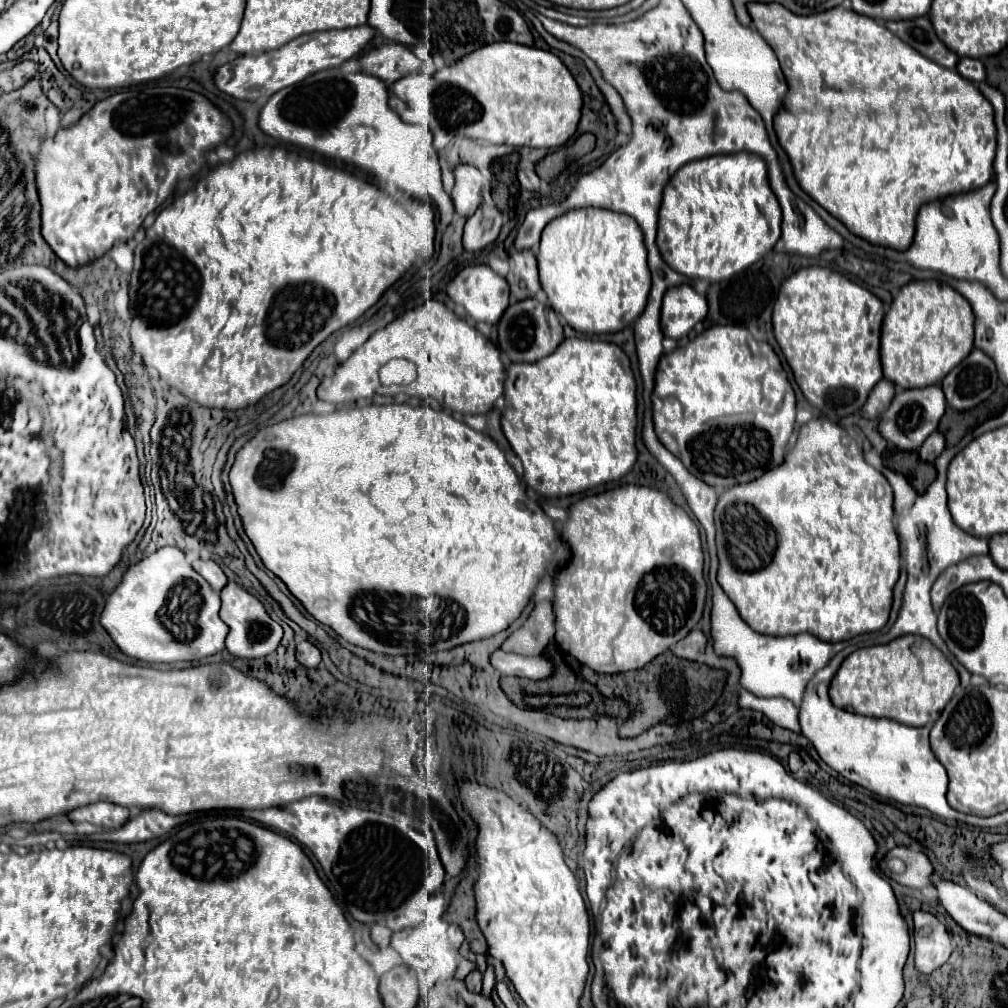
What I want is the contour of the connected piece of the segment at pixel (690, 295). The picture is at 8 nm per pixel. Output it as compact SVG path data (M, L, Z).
M681 284L667 290L661 308L663 334L675 340L687 336L697 322L705 320L707 310L709 306L705 296L695 292L689 284Z

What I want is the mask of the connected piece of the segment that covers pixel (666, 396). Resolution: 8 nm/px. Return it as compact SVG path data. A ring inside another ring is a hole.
M713 326L695 340L689 340L687 346L665 354L657 366L651 400L655 432L661 444L673 452L691 474L713 488L731 488L757 480L763 472L779 466L795 428L797 396L793 388L789 390L789 378L779 356L765 340L755 340L749 330L739 326Z

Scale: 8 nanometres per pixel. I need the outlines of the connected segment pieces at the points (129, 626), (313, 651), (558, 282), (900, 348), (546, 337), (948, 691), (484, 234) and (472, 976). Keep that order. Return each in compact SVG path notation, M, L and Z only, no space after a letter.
M163 546L127 568L101 614L103 628L131 658L143 662L195 662L225 648L227 624L219 618L221 598L185 560L179 548Z
M299 642L297 644L297 660L307 668L317 668L321 662L321 652L311 642Z
M597 208L561 214L545 226L537 262L549 306L577 332L613 334L627 328L641 316L651 292L643 232L627 214Z
M937 280L905 284L885 314L881 334L885 378L901 388L939 384L973 350L973 320L971 304L949 284Z
M527 298L527 300L511 304L505 310L497 326L497 332L499 332L499 350L505 356L509 356L511 362L541 360L543 356L549 356L563 340L563 326L559 318L545 302L539 302L537 298Z
M903 636L889 644L859 648L847 656L831 682L831 700L855 714L891 718L907 726L927 726L939 718L957 686L959 672L939 648L927 638Z
M483 191L483 201L479 210L465 224L465 250L475 252L491 244L499 236L503 224L503 215L496 207L490 192Z
M471 970L465 978L465 986L471 992L481 992L481 972L479 970Z

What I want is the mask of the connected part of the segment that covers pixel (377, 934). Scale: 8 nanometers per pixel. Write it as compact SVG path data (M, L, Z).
M373 924L373 926L371 926L371 940L373 940L379 948L389 946L391 934L393 934L393 932L391 932L387 926L383 926L383 924Z

